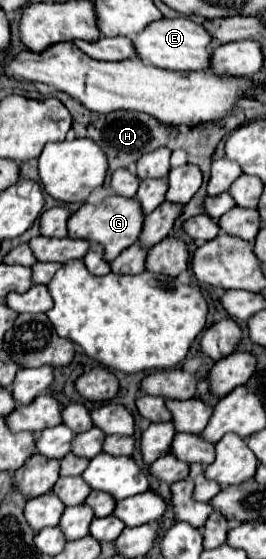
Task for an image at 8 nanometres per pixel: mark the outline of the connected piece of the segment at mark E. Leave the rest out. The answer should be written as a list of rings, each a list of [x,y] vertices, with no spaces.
[[[162,18],[158,22],[152,22],[146,26],[142,32],[138,32],[132,40],[134,46],[134,58],[142,60],[144,64],[152,64],[156,68],[164,70],[178,70],[178,72],[188,72],[188,70],[206,70],[210,66],[210,44],[212,38],[208,30],[200,24],[196,24],[190,18]]]

